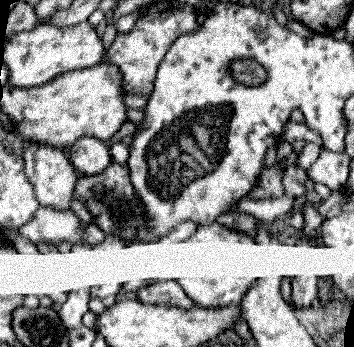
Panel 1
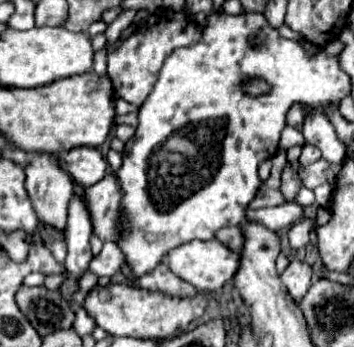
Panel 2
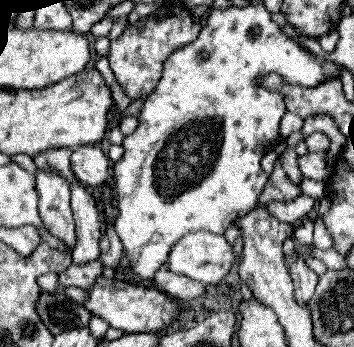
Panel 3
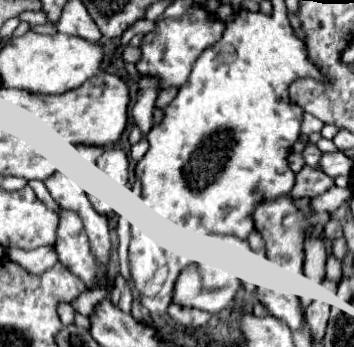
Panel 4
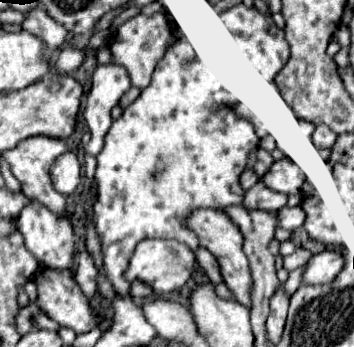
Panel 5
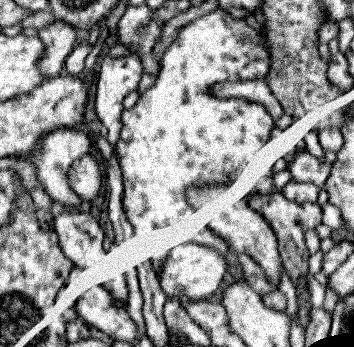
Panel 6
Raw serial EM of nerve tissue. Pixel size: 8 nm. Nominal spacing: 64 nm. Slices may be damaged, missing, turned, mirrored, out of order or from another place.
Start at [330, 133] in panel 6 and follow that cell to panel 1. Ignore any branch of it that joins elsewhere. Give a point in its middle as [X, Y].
[308, 156]

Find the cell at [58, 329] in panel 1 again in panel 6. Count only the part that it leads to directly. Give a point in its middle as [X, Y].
[78, 331]

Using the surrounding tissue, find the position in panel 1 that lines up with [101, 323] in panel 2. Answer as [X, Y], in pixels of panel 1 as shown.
[105, 341]

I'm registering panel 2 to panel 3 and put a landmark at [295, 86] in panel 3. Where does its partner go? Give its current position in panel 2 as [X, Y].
[294, 96]

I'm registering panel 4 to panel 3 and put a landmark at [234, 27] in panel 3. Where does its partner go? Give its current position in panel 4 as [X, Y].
[258, 30]

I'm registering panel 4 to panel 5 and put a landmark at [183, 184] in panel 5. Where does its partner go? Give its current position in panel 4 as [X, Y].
[232, 176]

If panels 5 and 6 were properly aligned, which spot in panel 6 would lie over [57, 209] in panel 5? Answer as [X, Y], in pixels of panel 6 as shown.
[83, 209]

